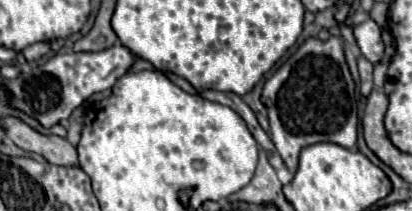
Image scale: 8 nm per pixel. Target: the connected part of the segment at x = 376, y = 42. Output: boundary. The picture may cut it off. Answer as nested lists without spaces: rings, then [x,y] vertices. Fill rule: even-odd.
[[[365,20],[357,28],[353,28],[357,46],[361,48],[361,54],[371,62],[379,64],[383,58],[383,40],[381,40],[381,28],[373,20]]]

